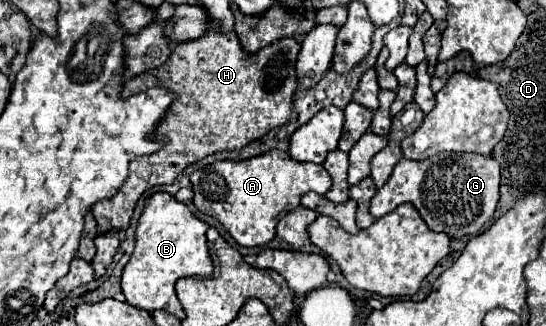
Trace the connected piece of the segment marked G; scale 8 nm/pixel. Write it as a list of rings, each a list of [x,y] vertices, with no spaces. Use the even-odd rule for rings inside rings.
[[[442,153],[426,161],[400,159],[388,183],[376,191],[370,213],[378,219],[402,203],[412,203],[432,231],[442,231],[448,237],[476,235],[496,211],[498,185],[500,167],[490,155]]]

